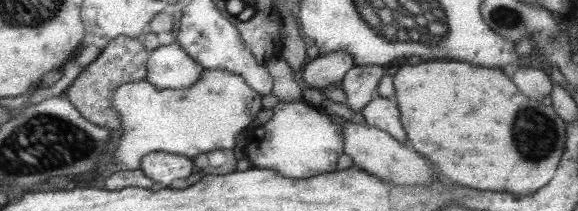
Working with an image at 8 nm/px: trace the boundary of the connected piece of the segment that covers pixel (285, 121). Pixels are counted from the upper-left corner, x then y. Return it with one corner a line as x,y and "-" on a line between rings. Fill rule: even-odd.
303,100
295,102
278,102
272,108
273,116
259,128
251,130
245,145
245,156
249,160
249,168
271,168
287,178
316,177
325,172
337,170
336,162
344,154
343,134
339,134
337,126
313,110
311,104

